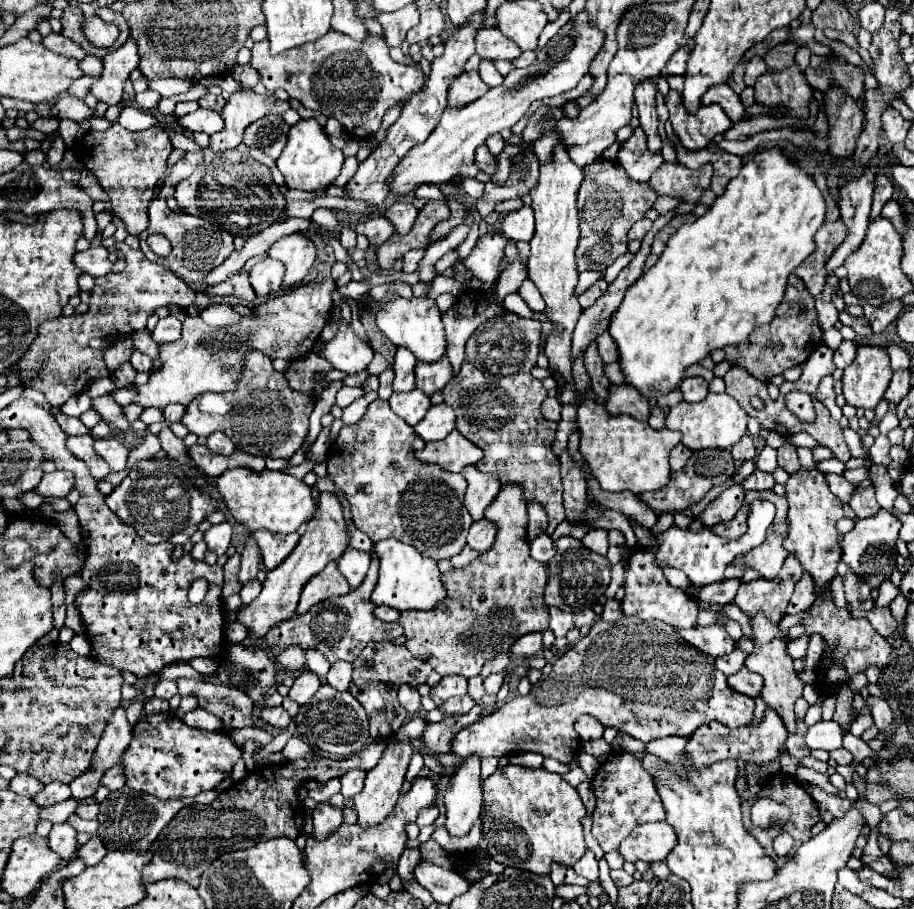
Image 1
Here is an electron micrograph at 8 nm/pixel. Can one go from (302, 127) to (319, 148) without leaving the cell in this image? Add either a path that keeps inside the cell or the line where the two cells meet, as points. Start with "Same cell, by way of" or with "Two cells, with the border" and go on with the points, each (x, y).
Same cell, by way of (310, 138)

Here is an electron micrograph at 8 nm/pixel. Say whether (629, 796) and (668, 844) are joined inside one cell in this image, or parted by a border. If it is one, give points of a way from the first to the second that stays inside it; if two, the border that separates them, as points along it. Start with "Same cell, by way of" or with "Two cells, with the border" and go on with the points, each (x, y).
Two cells, with the border (619, 850), (620, 843), (625, 838), (628, 838), (638, 825), (659, 823), (666, 820)

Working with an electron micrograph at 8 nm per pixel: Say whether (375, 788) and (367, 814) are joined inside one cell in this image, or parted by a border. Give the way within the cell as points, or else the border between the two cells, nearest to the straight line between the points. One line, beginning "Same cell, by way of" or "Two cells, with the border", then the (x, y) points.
Same cell, by way of (376, 801)

